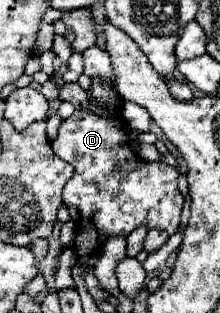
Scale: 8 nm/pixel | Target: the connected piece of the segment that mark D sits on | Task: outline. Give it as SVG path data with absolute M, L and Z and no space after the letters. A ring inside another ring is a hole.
M75 111L63 121L57 139L51 143L55 155L75 167L73 177L63 187L63 203L79 209L81 223L77 223L75 237L79 257L99 251L111 235L127 237L139 225L159 227L173 235L181 223L183 195L177 189L179 171L161 161L141 161L129 149L123 127L125 123L119 119Z

